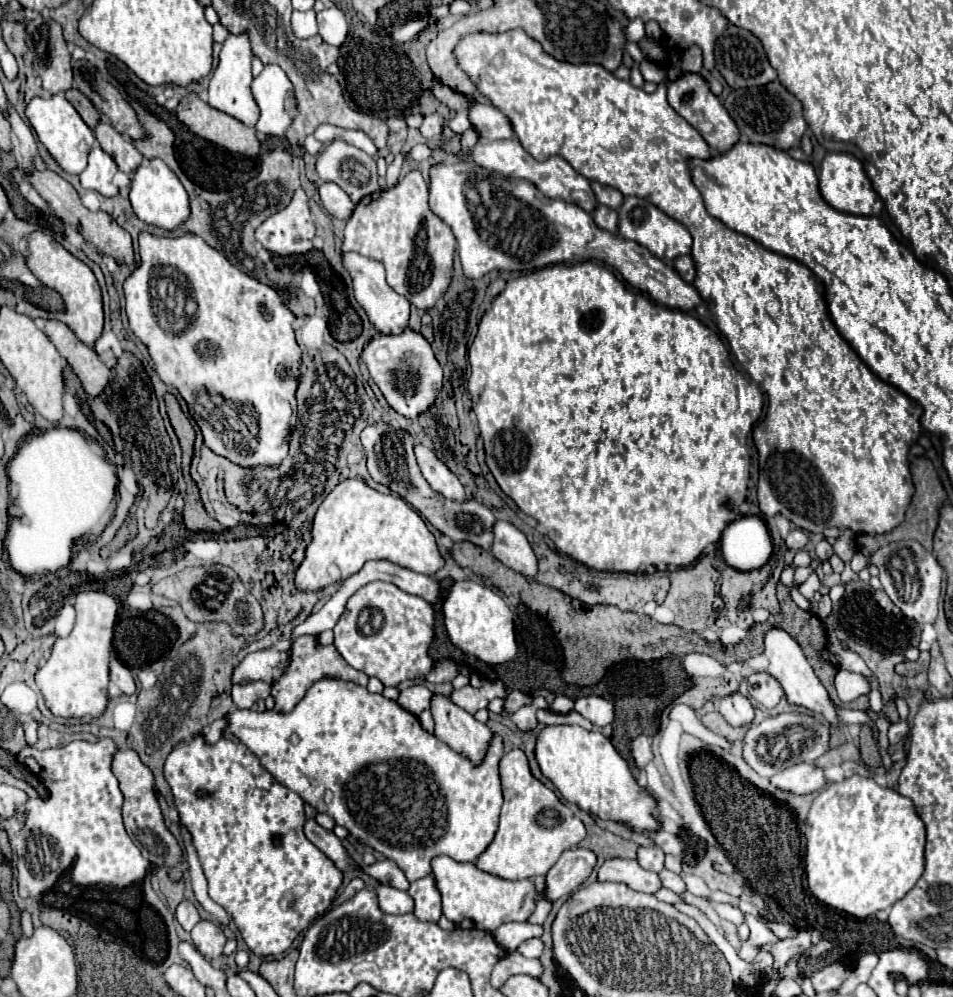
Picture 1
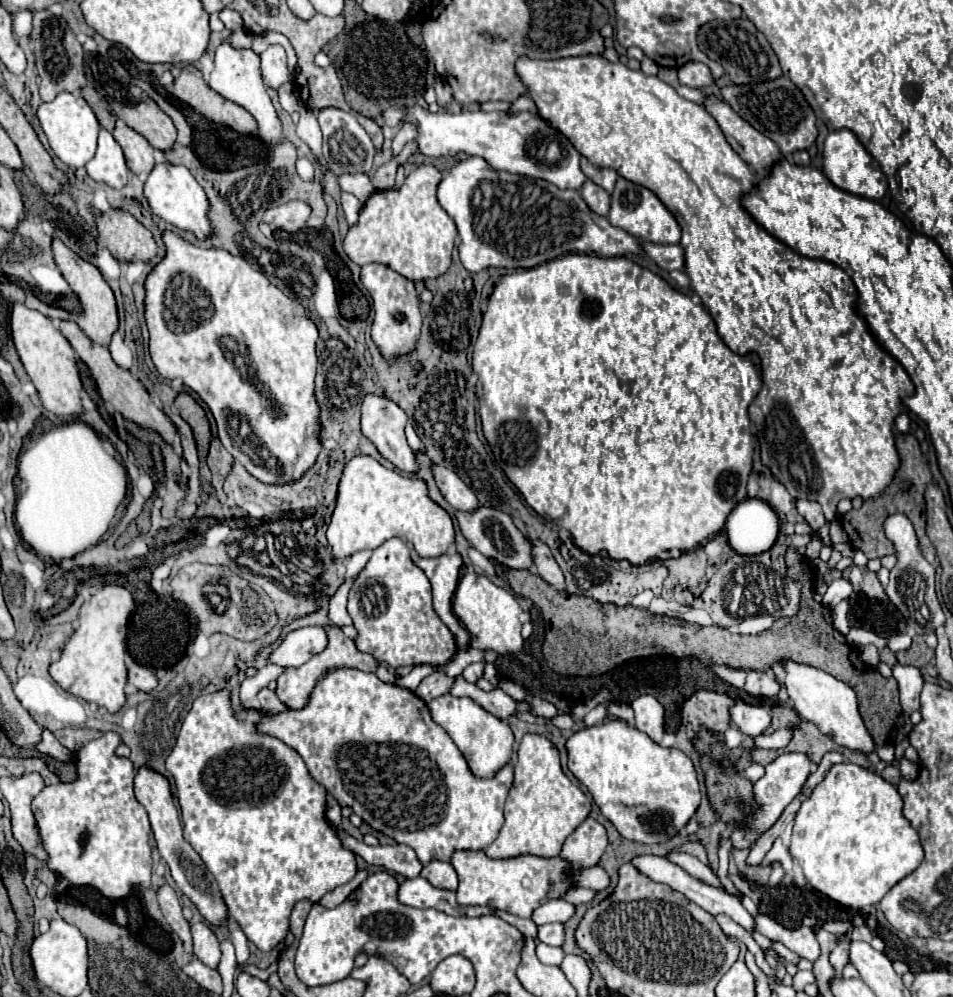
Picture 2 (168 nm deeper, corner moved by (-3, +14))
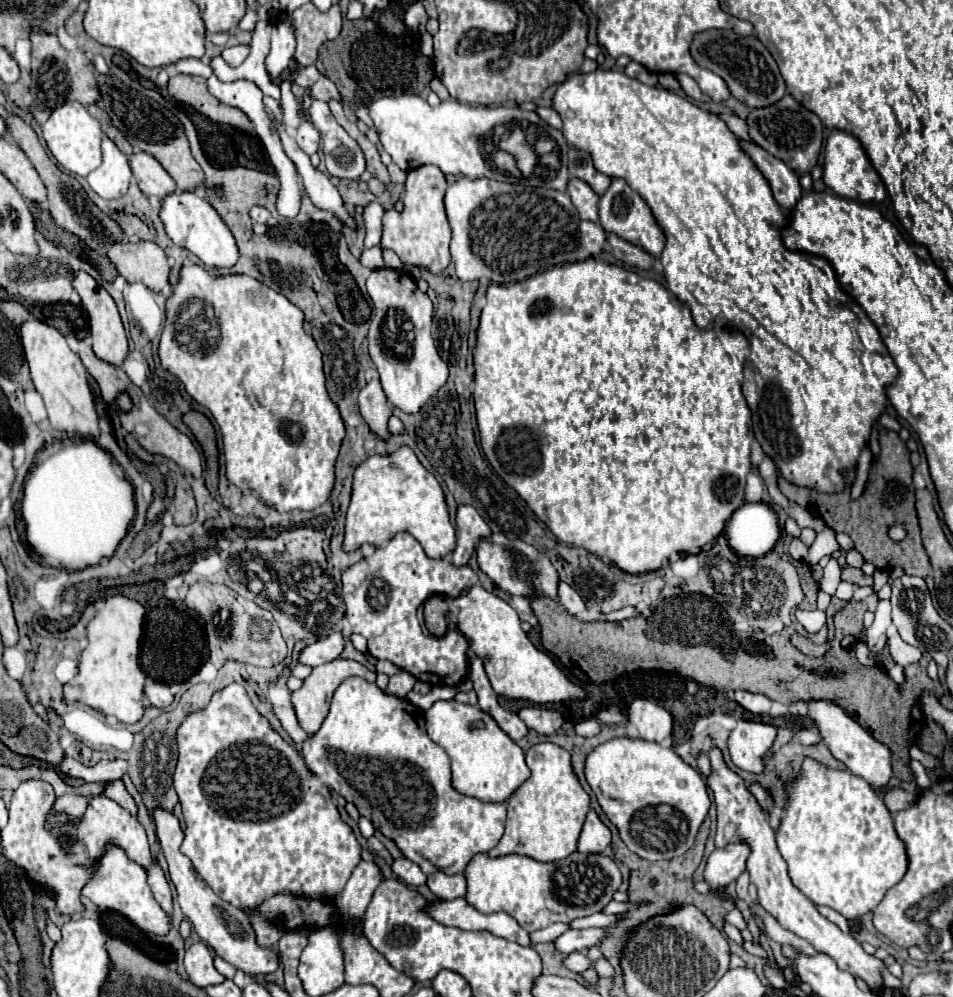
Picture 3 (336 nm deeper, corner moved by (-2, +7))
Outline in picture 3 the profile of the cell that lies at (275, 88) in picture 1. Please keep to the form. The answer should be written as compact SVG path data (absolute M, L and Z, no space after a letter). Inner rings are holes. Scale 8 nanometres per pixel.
M289 20L273 26L271 34L271 50L265 58L265 68L271 78L281 76L281 72L289 66L295 52L295 36L293 28L289 26Z

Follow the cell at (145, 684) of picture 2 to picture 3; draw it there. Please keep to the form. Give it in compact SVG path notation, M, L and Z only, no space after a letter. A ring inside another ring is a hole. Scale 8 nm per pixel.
M151 678L145 680L145 690L143 690L145 698L147 698L147 704L151 706L157 706L157 708L165 708L173 702L173 694L169 692L169 688L165 684L159 684Z

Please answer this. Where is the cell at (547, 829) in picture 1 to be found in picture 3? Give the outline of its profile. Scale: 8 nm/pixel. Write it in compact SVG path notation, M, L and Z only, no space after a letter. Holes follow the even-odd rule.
M551 742L529 748L527 766L531 776L507 800L507 824L501 842L489 852L491 858L523 854L537 862L557 862L577 850L577 838L589 812L589 794L577 782L571 756Z

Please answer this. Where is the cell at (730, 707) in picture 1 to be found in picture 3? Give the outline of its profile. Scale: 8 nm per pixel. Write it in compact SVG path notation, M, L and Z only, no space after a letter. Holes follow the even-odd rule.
M739 720L729 736L729 752L735 766L759 774L763 770L763 756L775 742L777 728L763 722Z

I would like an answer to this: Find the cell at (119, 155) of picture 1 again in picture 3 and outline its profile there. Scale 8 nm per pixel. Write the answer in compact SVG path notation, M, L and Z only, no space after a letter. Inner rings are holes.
M133 152L129 156L129 166L133 170L139 188L147 196L157 196L161 200L165 194L177 188L173 184L173 178L165 172L165 168L147 152Z

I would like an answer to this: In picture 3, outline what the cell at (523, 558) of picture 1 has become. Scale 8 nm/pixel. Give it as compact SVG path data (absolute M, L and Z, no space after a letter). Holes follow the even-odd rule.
M559 582L559 586L557 586L557 598L559 598L559 602L561 602L571 614L579 614L579 612L585 610L585 604L583 604L581 596L579 596L569 584L565 584L565 582Z

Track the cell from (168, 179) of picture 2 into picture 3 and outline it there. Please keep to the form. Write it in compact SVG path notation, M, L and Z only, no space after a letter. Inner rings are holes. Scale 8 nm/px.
M175 190L175 192L167 194L161 200L159 218L165 224L167 236L177 246L181 246L181 248L193 252L197 258L201 258L203 264L213 266L213 268L231 268L237 262L239 252L237 252L237 244L235 244L233 234L223 224L221 216L215 212L215 208L197 192Z

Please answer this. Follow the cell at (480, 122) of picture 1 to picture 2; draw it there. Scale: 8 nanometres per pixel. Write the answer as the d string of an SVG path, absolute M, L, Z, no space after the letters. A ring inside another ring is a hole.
M522 95L522 97L518 97L514 103L512 103L512 109L510 109L512 113L520 113L520 111L536 111L536 105L534 105L534 101L532 101L532 97L530 95Z

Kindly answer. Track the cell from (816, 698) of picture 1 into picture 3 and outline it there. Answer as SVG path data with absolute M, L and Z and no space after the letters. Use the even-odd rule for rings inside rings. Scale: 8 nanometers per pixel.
M809 698L809 718L817 726L825 746L831 750L831 754L843 762L853 774L867 780L871 786L881 788L891 778L891 760L889 760L889 748L877 742L869 732L865 732L837 702L833 700L821 700L821 698Z

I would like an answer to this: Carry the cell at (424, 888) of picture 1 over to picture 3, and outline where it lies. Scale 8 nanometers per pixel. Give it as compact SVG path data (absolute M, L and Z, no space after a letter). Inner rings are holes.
M435 872L427 878L427 886L435 896L439 896L443 900L453 900L453 898L465 896L465 876L463 874L447 876L443 872Z

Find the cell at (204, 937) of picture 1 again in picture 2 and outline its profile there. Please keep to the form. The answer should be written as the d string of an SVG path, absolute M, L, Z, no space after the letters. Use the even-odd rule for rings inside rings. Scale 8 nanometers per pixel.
M204 921L192 925L192 945L194 957L202 961L206 967L216 969L220 963L220 943L212 931L212 927Z

